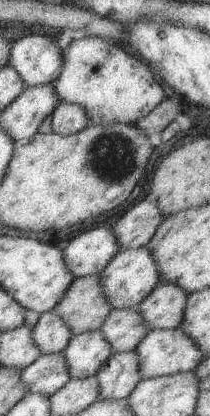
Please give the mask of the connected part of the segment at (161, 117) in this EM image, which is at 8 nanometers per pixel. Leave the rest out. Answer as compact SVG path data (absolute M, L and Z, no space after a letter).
M171 98L164 99L150 114L145 118L141 118L135 126L149 136L150 142L153 146L157 146L160 141L161 132L173 120L176 120L178 114L181 114L181 106L183 99L175 100Z

